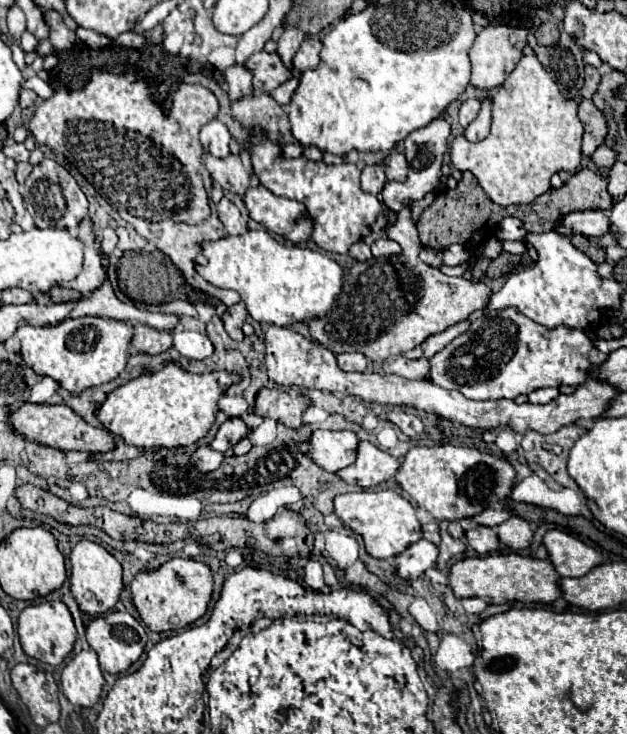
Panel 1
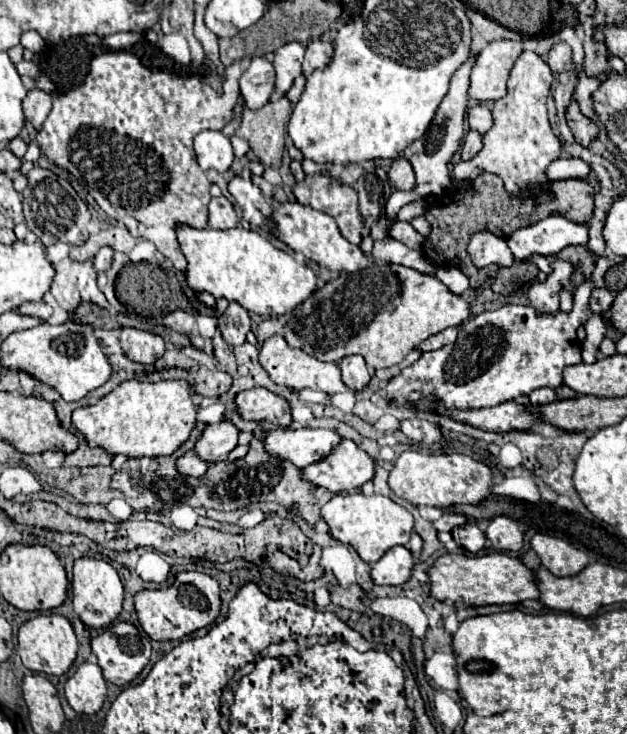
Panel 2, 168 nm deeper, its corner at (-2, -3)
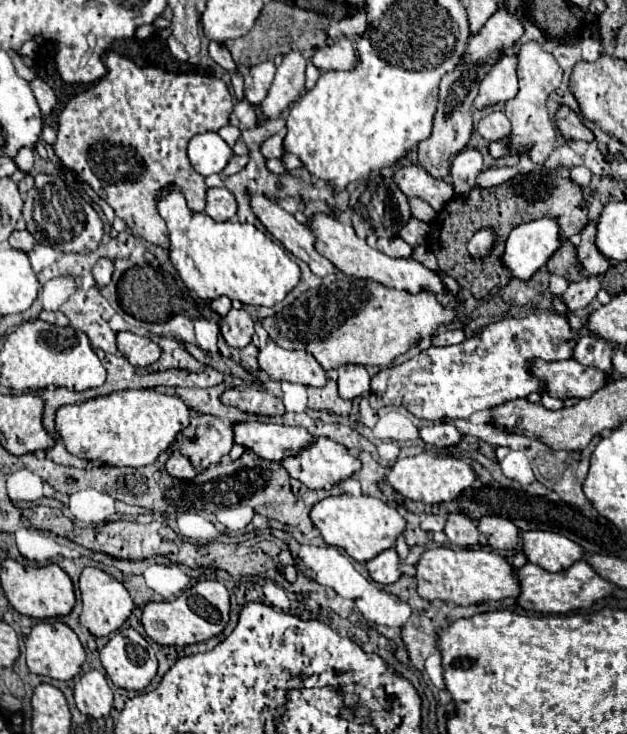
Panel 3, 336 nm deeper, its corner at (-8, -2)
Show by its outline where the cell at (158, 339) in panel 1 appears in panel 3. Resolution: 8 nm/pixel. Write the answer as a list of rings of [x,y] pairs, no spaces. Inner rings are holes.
[[[124,331],[124,333],[118,333],[116,339],[118,339],[118,349],[134,367],[152,365],[162,355],[162,349],[154,341],[150,341],[148,337]]]

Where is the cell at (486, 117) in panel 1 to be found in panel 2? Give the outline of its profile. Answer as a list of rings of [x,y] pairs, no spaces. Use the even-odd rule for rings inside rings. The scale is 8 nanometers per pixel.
[[[470,130],[468,136],[464,138],[464,146],[462,146],[460,160],[472,160],[480,150],[482,150],[482,136],[478,132]]]

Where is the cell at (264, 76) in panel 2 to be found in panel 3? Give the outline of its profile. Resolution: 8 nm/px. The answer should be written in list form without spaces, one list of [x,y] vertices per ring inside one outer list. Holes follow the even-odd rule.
[[[264,61],[264,63],[258,63],[254,67],[250,67],[248,75],[244,77],[244,97],[256,105],[256,103],[262,103],[268,95],[268,89],[272,85],[272,79],[274,79],[274,63],[272,61]]]

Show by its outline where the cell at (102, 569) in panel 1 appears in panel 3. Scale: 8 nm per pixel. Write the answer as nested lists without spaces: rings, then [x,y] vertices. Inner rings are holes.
[[[86,567],[80,575],[80,597],[82,597],[82,615],[80,623],[94,635],[94,637],[106,637],[112,631],[120,629],[122,623],[128,619],[128,615],[134,609],[134,603],[126,591],[126,587],[114,579],[110,573],[98,569],[98,567]]]

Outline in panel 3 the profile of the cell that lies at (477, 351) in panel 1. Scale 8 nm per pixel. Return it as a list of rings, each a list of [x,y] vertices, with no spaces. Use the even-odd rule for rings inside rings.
[[[538,313],[528,315],[524,319],[516,317],[504,317],[496,323],[488,323],[482,329],[478,329],[472,337],[462,341],[460,345],[450,347],[428,347],[418,357],[412,357],[410,361],[382,369],[372,377],[372,389],[370,389],[370,405],[380,409],[384,405],[402,405],[418,419],[426,421],[440,421],[440,419],[468,419],[474,411],[480,409],[492,409],[506,401],[528,397],[534,391],[542,391],[544,381],[536,379],[530,371],[530,363],[534,359],[544,361],[560,361],[570,359],[576,347],[576,337],[568,325],[568,319],[558,313]]]

